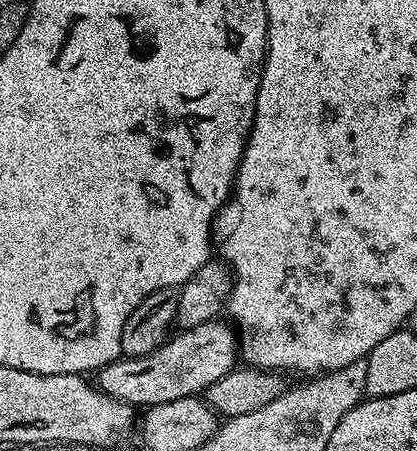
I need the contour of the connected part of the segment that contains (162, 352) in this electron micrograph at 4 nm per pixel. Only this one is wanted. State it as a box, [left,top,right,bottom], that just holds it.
[96,318,236,406]

